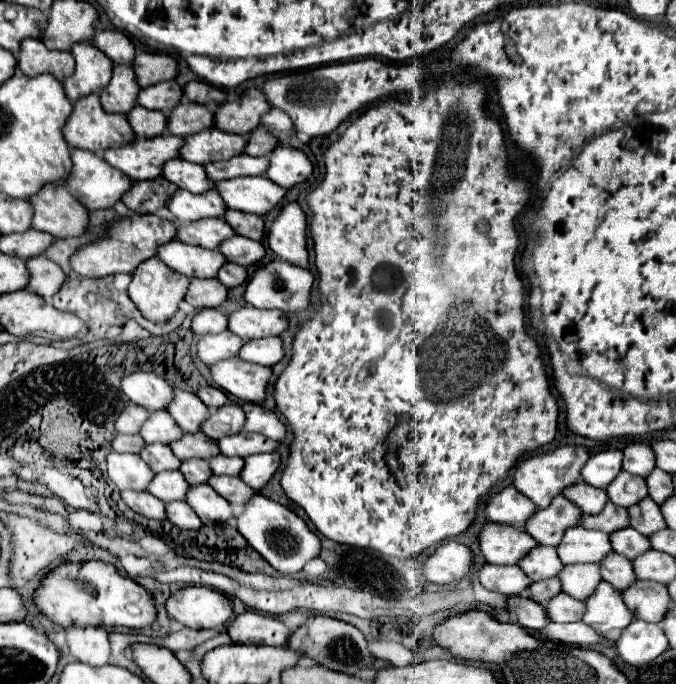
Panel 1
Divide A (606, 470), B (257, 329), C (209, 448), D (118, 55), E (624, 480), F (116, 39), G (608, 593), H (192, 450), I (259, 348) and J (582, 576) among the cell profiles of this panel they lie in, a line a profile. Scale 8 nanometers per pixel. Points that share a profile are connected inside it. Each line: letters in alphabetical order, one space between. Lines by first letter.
A
B
C H
D F
E
G
I
J

